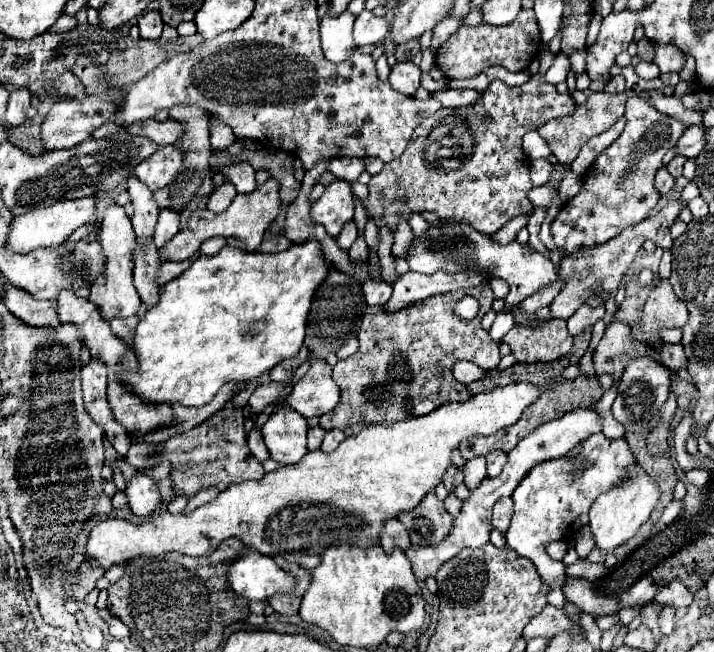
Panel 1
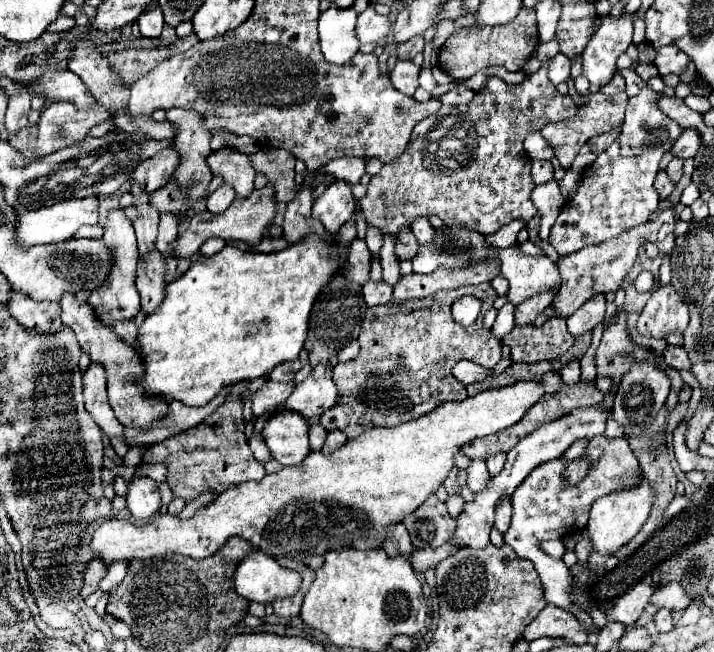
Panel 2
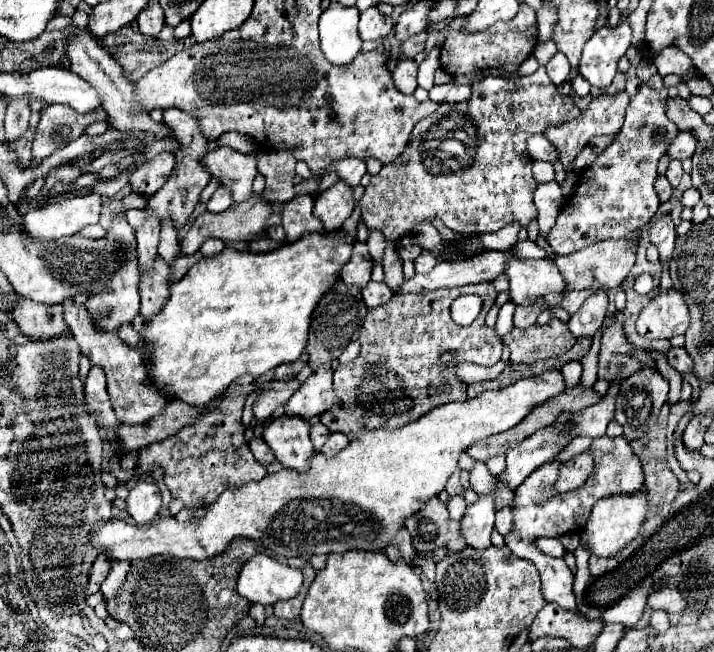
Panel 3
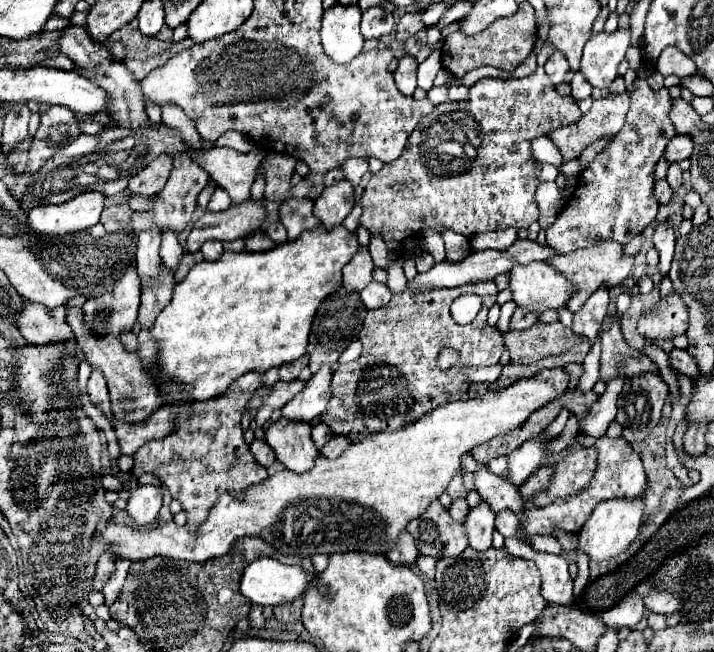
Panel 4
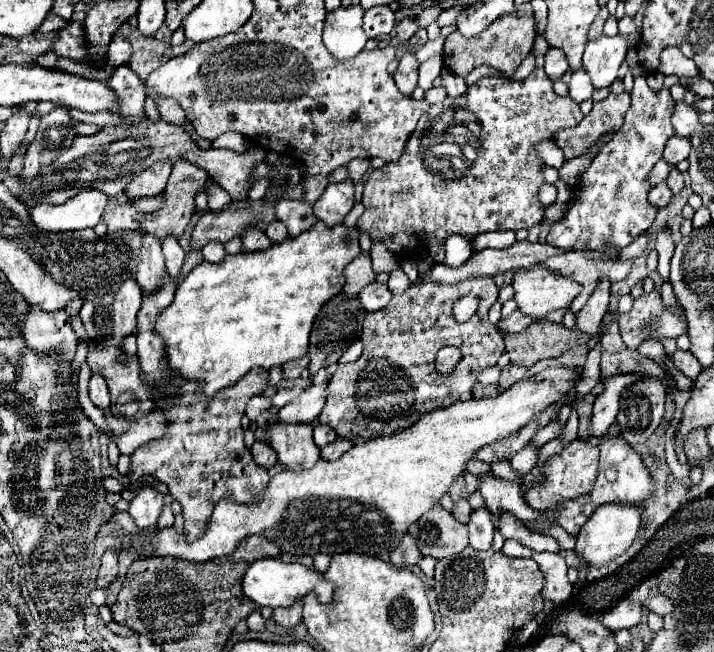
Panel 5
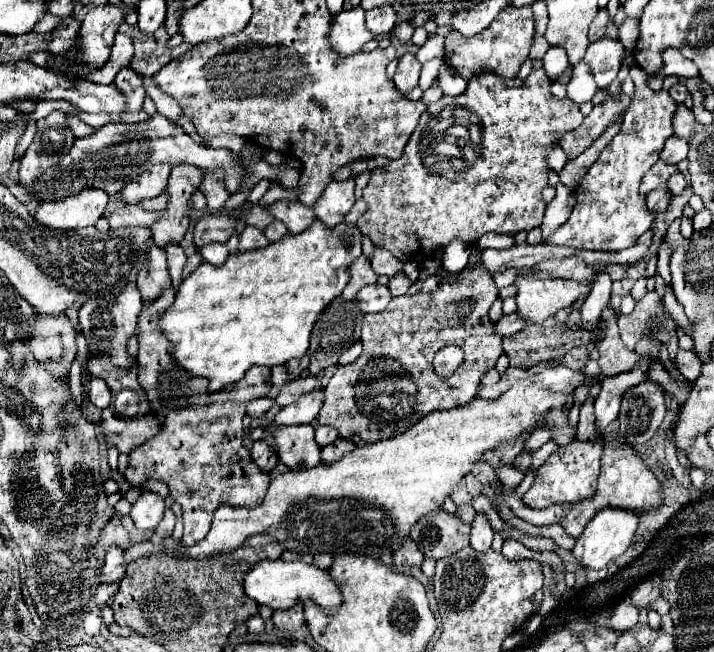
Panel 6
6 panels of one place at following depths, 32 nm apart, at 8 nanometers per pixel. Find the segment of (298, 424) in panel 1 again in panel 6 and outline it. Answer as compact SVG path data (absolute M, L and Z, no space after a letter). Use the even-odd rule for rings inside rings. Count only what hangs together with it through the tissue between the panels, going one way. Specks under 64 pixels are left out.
M310 424L280 426L272 436L280 462L290 470L308 470L320 462L320 446L314 442L314 428Z

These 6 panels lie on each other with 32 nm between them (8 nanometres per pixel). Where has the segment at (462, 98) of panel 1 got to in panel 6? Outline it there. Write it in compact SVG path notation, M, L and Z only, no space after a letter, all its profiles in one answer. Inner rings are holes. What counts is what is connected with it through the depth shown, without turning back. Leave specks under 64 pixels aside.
M446 62L440 66L438 80L440 80L440 88L442 88L444 94L448 94L448 96L458 96L458 94L462 94L464 88L466 88L466 80L464 80L462 76L456 76L456 70L454 70L454 68L448 68Z

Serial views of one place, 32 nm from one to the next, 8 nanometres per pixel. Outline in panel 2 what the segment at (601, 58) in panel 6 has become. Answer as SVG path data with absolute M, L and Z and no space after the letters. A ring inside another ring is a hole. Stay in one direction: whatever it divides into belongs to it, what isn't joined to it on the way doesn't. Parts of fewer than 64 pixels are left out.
M622 12L618 18L604 16L596 36L584 50L582 74L598 86L612 80L616 70L616 58L630 46L634 30L634 14Z

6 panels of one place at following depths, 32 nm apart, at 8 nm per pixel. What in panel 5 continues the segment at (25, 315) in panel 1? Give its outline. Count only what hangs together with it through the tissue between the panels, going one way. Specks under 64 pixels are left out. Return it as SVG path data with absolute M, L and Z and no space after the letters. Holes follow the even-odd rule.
M30 306L28 316L24 316L20 322L20 328L24 328L22 338L26 340L28 348L36 352L60 352L66 362L74 358L78 338L64 308L48 314L42 308Z

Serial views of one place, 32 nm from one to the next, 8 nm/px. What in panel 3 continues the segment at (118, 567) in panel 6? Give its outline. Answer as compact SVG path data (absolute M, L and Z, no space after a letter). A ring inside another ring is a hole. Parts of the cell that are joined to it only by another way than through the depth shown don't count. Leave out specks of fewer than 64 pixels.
M98 556L96 562L92 564L92 572L90 572L90 578L88 578L88 586L86 586L86 596L94 594L100 590L100 584L102 580L106 578L106 574L110 572L110 560L106 556Z

